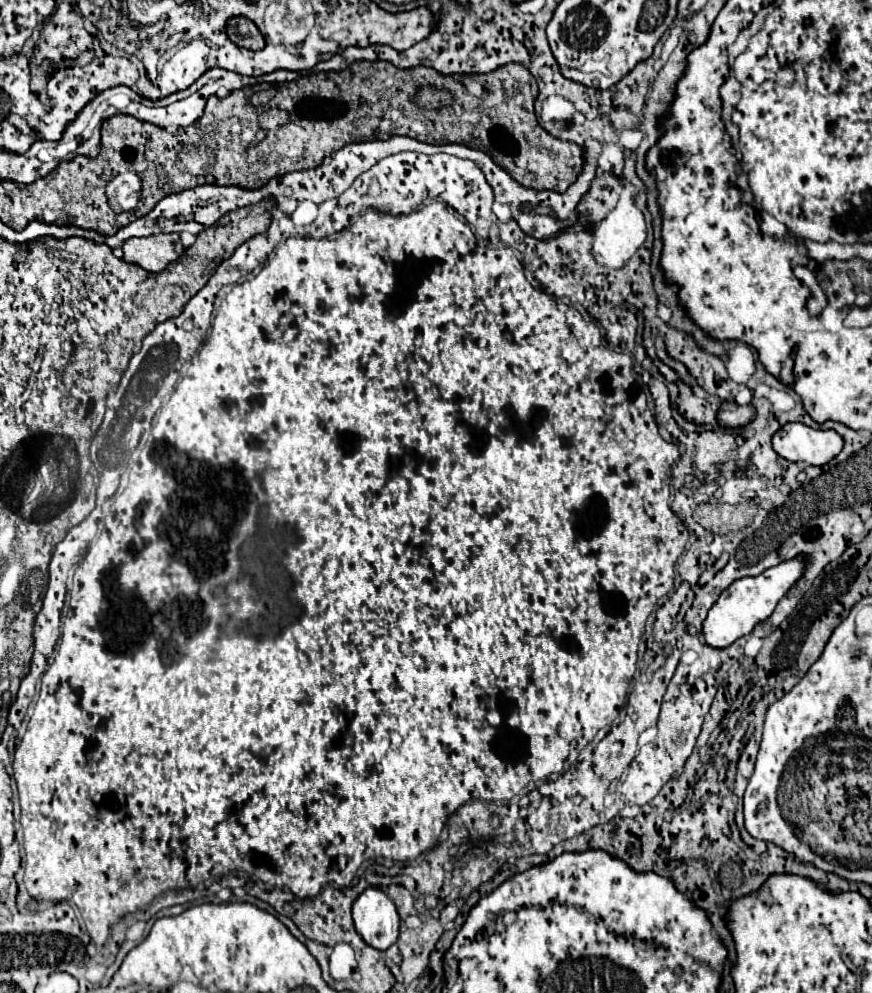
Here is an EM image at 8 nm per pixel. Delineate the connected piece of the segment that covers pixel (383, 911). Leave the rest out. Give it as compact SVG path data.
M369 886L353 904L353 922L361 938L377 948L387 950L399 938L399 914L395 902L375 886Z

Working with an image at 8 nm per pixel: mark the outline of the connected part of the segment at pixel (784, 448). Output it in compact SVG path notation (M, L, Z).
M791 422L773 436L773 450L789 462L825 466L843 450L843 438L833 430L813 430L801 422Z

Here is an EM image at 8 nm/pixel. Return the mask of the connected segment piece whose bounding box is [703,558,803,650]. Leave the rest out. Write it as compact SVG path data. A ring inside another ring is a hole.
M795 558L795 560L787 560L775 568L769 568L765 570L763 574L759 576L753 576L753 578L741 578L741 580L735 580L727 590L721 592L719 600L711 606L705 622L703 622L703 638L705 638L705 644L711 646L711 648L729 648L735 640L739 640L741 636L745 634L751 634L751 630L767 620L777 602L787 594L787 590L791 588L791 584L801 576L803 572L803 560Z

